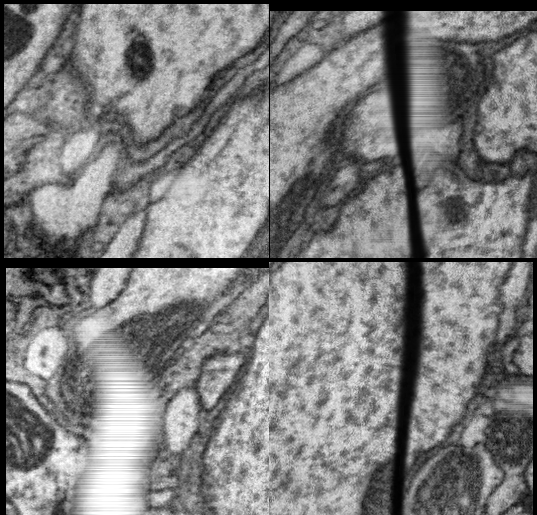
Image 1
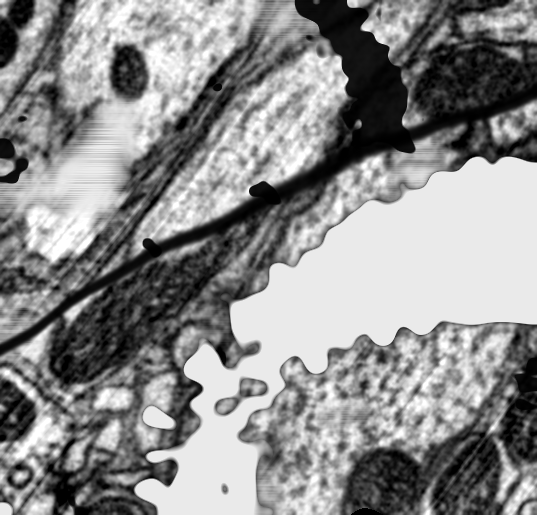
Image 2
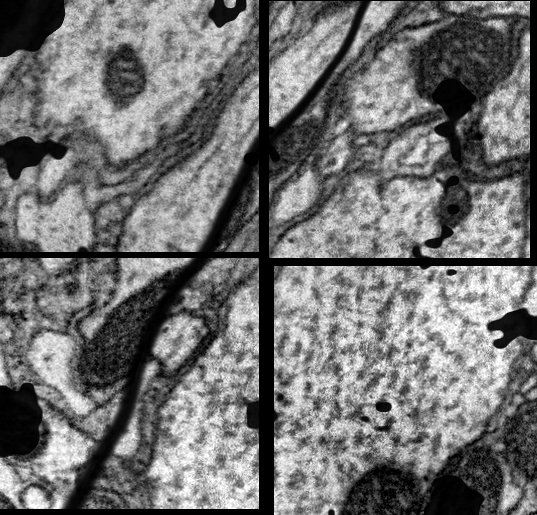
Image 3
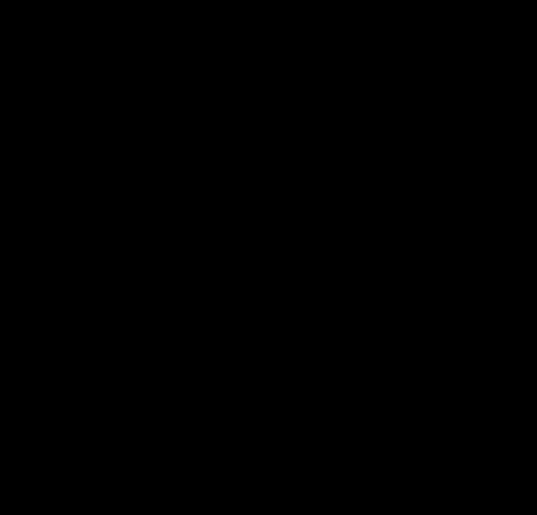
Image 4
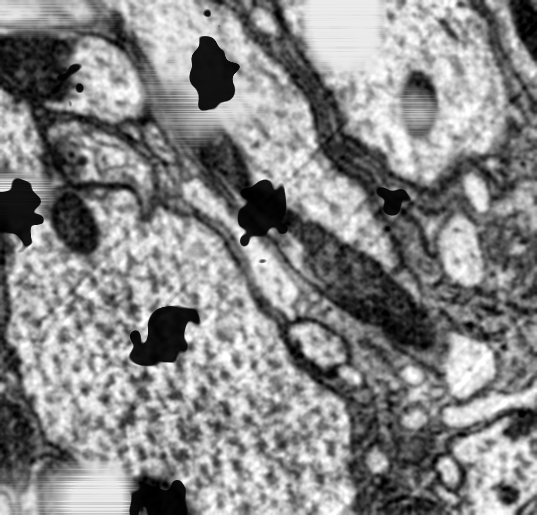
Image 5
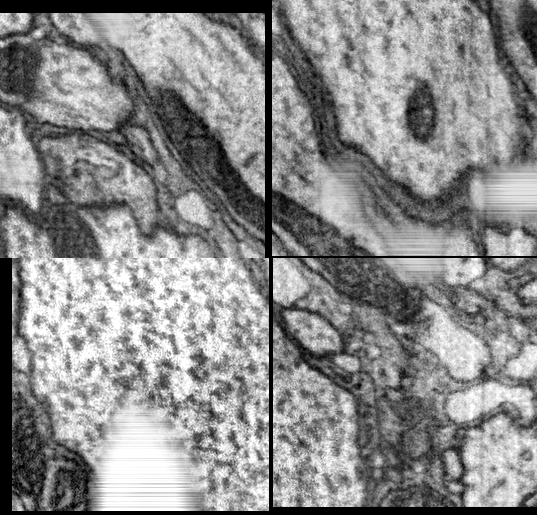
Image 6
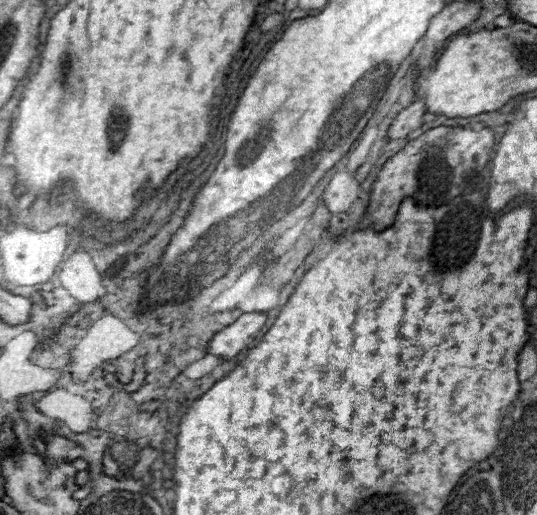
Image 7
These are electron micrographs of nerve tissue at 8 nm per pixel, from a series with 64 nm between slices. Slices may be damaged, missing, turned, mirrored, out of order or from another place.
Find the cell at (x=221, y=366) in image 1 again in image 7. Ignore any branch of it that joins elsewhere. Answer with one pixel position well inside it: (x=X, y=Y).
(x=226, y=343)

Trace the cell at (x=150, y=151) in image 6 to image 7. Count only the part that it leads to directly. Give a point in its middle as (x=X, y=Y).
(x=409, y=119)

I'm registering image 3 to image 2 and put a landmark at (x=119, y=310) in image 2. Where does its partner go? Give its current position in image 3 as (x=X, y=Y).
(x=134, y=326)

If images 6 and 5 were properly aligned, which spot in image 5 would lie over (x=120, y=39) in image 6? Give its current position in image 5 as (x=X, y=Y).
(x=124, y=27)

